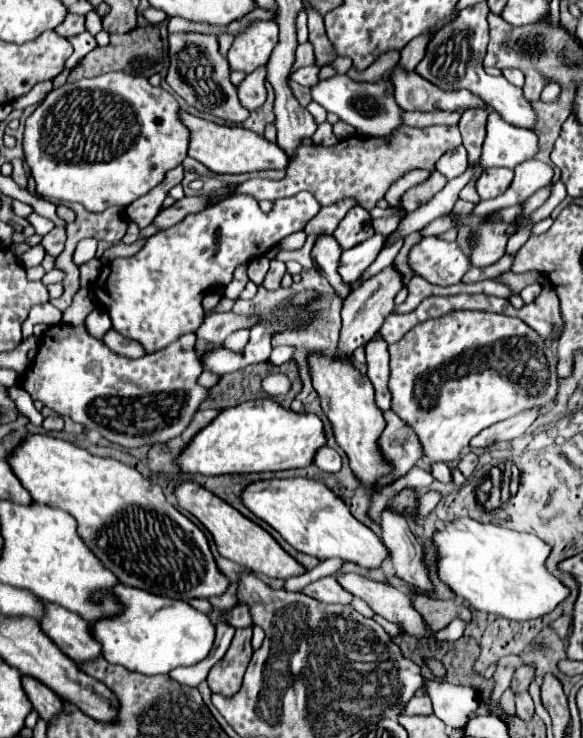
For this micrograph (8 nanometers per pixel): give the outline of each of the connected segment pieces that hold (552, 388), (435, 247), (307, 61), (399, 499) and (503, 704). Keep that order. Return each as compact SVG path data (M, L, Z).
M467 309L451 311L439 319L429 319L421 325L415 325L399 343L389 347L389 355L389 391L393 397L391 409L415 429L425 447L425 457L431 461L451 463L459 459L461 449L467 447L469 441L485 427L513 417L523 409L543 407L557 393L557 363L553 355L543 349L543 339L517 317Z
M423 237L409 253L413 271L435 285L453 285L471 267L469 257L457 243L447 243L437 237Z
M307 41L307 43L303 43L303 45L297 47L297 59L295 59L293 67L307 67L307 65L313 65L313 63L315 63L313 45Z
M405 487L401 489L399 493L395 493L387 505L387 509L393 509L393 511L399 511L401 515L405 515L407 519L409 517L417 517L417 509L419 509L419 503L417 503L417 489L413 487Z
M509 689L503 693L503 697L501 697L501 701L499 701L499 707L501 707L501 711L505 713L505 717L507 717L507 715L509 715L509 717L515 715L515 695L513 695Z

